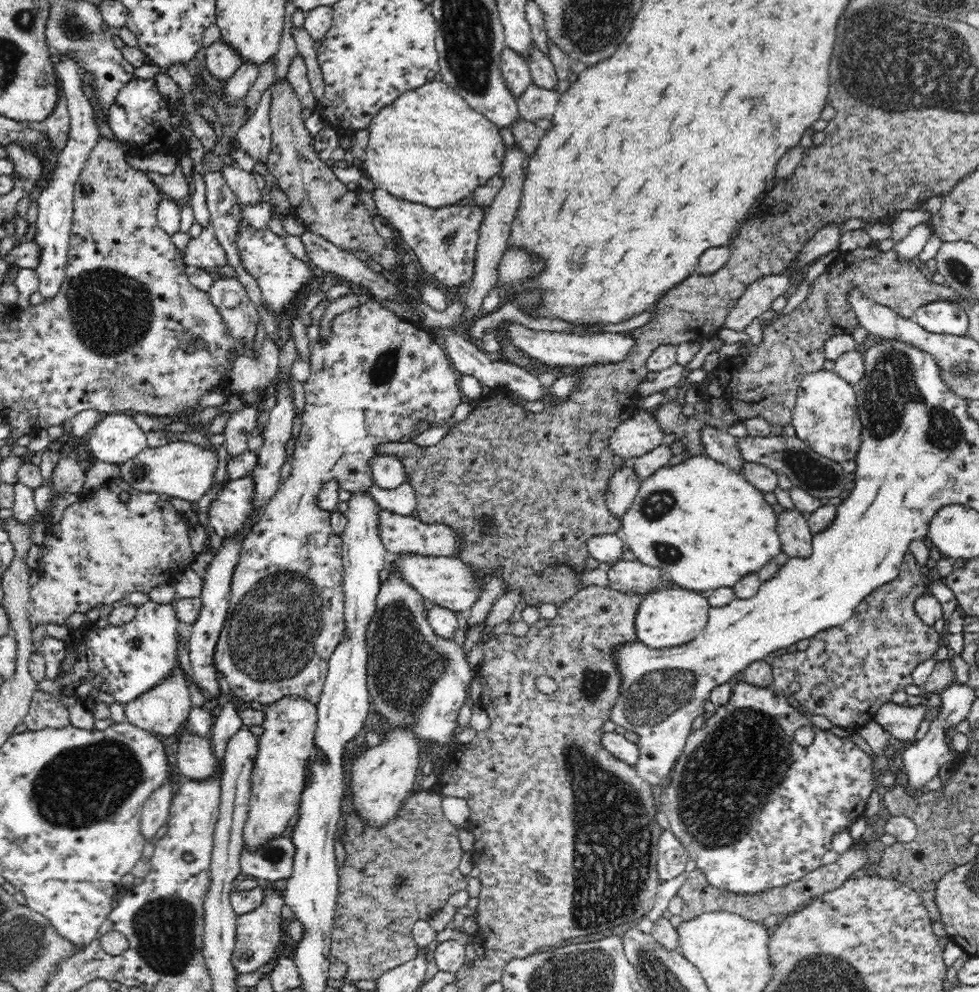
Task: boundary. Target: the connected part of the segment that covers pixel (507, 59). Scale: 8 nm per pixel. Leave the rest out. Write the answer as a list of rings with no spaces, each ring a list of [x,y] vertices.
[[[507,46],[501,52],[500,71],[506,86],[515,97],[533,83],[527,58]]]

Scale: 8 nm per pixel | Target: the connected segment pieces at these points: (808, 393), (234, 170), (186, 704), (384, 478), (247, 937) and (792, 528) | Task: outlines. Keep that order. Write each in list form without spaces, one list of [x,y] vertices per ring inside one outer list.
[[[822,369],[807,374],[794,393],[796,404],[791,416],[791,424],[796,431],[796,437],[813,452],[833,462],[853,460],[860,447],[862,432],[853,385],[833,370]]]
[[[238,166],[224,167],[221,171],[240,204],[248,207],[262,203],[262,191],[256,185],[252,173],[246,172]]]
[[[182,668],[176,669],[171,677],[149,691],[142,694],[138,700],[124,705],[126,720],[142,730],[170,739],[186,722],[192,708],[190,692],[182,675]]]
[[[377,454],[371,460],[374,485],[383,489],[393,489],[407,480],[406,467],[393,454]]]
[[[276,881],[271,882],[272,887],[262,889],[264,901],[260,907],[254,911],[242,914],[237,919],[237,939],[235,942],[234,956],[232,956],[232,965],[238,973],[254,973],[258,968],[265,966],[269,960],[276,958],[276,949],[280,946],[282,938],[281,924],[284,922],[281,911],[285,906],[284,892],[277,888]]]
[[[786,509],[776,516],[776,532],[782,550],[790,558],[808,559],[813,552],[813,532],[798,509]]]

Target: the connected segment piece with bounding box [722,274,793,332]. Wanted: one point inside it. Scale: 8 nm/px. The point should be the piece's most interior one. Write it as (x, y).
(758, 297)

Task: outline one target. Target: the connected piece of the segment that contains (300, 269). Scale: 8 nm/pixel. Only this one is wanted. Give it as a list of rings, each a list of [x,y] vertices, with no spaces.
[[[245,224],[238,231],[237,243],[242,264],[254,276],[264,302],[273,312],[282,316],[286,312],[286,306],[290,304],[290,298],[298,298],[302,288],[306,288],[308,280],[314,276],[309,265],[292,255],[286,249],[284,238],[275,235],[269,228],[255,230]]]

